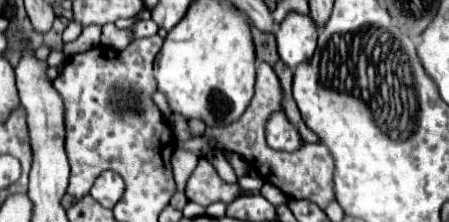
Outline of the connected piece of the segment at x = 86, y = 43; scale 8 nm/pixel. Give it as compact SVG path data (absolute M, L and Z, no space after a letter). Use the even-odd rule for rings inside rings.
M98 25L84 27L80 37L76 41L65 44L63 51L65 56L70 58L75 54L82 53L97 46L100 43L101 30L101 26Z

